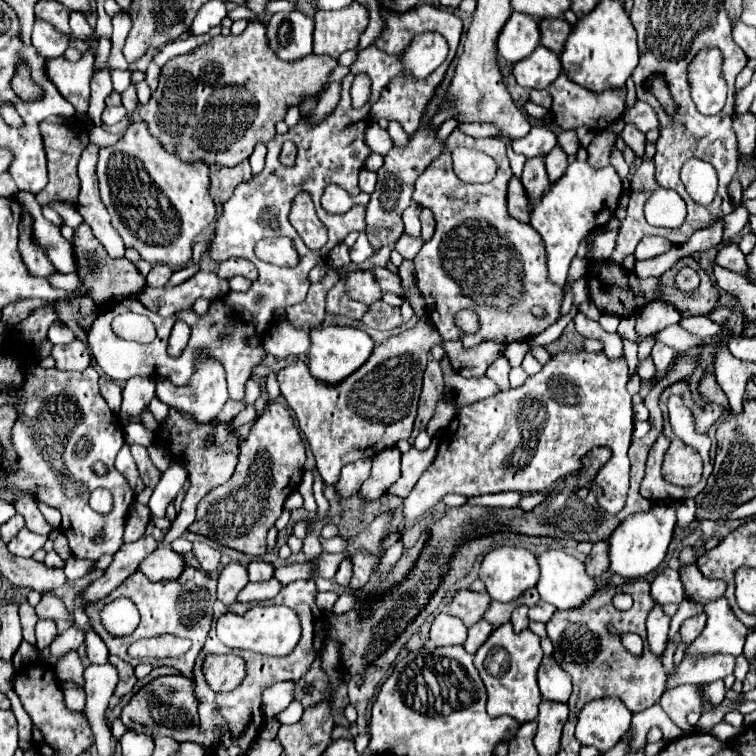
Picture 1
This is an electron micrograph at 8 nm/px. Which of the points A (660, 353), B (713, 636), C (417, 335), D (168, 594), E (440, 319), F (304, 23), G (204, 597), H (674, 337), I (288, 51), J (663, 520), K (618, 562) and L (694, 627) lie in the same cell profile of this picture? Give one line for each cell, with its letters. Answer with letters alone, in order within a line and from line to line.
A
B
C
D G
E
F I
H
J K
L

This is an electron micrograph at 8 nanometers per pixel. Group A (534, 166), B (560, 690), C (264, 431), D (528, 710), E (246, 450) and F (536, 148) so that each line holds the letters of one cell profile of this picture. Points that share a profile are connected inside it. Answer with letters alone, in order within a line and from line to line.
A
B
C E
D
F

